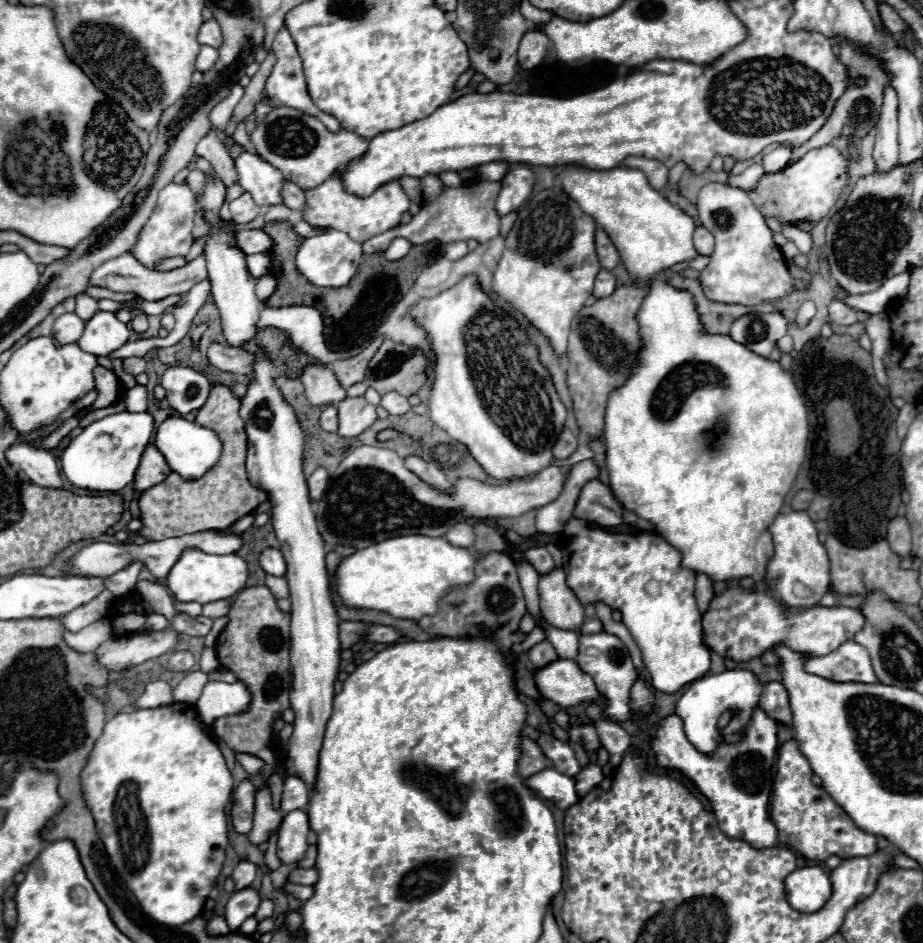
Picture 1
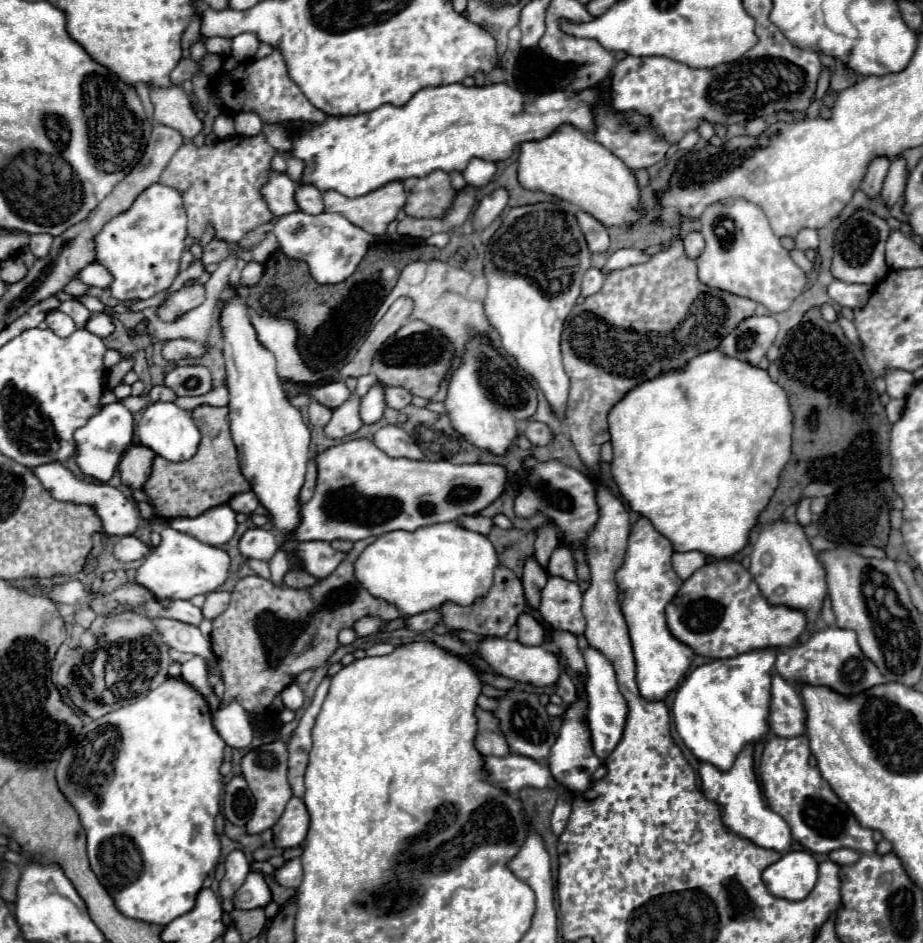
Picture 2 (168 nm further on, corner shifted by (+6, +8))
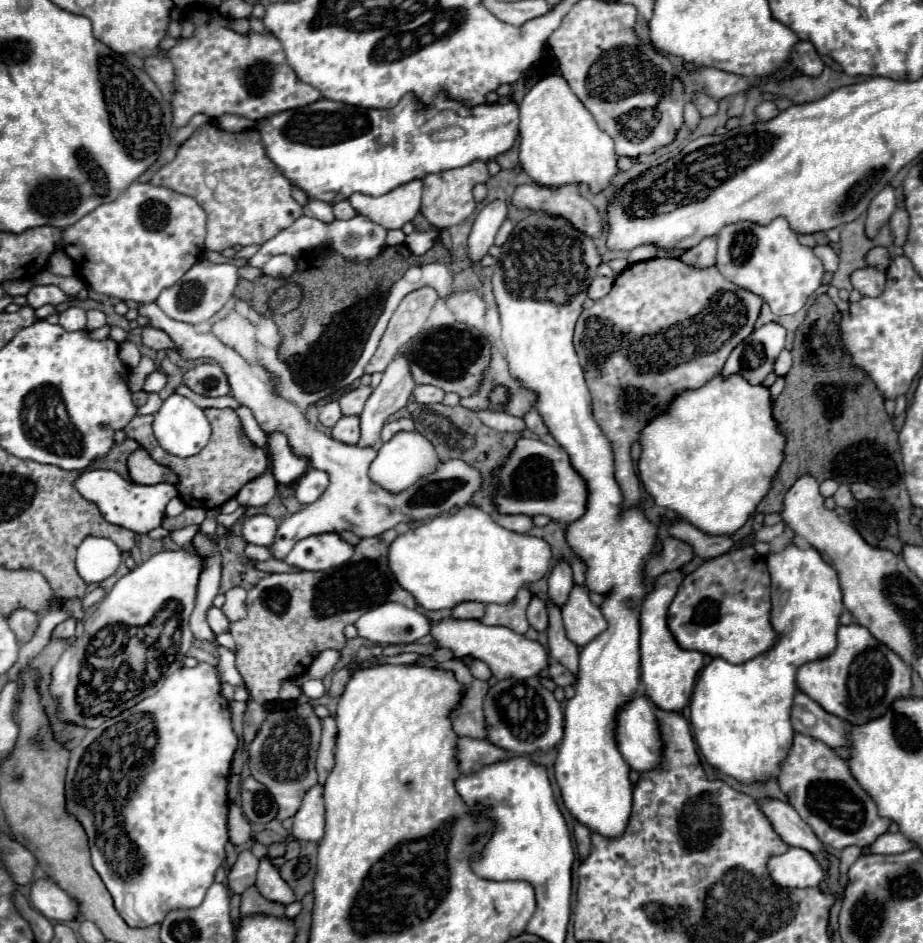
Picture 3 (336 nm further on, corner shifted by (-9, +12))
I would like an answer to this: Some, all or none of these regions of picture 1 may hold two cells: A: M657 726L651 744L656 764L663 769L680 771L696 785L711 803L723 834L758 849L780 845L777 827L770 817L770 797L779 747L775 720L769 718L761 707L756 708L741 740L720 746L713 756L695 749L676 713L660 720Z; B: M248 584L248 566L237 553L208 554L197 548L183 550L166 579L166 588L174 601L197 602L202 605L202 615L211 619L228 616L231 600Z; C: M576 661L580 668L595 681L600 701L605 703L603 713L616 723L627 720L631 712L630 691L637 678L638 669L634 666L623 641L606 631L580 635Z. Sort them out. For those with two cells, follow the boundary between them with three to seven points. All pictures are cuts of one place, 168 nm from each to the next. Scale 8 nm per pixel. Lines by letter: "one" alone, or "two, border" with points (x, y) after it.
A: one
B: two, border (230, 600), (228, 598), (217, 599), (202, 605)
C: one

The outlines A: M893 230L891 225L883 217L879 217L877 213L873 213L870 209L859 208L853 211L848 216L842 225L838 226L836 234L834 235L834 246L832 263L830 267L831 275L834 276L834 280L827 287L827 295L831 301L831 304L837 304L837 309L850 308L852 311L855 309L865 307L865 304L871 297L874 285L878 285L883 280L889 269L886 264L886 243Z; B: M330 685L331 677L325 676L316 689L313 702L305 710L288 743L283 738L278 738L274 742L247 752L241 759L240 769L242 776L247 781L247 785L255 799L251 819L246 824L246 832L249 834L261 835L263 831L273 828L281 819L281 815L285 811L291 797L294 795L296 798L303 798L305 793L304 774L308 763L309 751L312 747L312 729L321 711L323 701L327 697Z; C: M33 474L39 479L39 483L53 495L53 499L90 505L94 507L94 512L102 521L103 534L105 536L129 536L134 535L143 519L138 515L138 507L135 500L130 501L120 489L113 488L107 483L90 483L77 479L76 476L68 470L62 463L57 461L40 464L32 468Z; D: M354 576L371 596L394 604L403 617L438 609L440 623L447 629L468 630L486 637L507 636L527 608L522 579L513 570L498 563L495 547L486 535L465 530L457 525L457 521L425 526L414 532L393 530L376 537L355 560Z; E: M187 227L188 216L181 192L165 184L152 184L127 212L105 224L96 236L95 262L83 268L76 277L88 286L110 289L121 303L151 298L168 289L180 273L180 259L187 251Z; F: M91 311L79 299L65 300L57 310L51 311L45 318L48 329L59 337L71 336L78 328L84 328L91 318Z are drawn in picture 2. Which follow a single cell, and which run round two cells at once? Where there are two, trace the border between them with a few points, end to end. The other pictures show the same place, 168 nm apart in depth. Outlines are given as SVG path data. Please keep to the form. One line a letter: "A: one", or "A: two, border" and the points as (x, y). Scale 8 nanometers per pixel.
A: two, border (834, 279), (854, 282), (873, 285)
B: two, border (288, 743), (287, 780), (293, 794)
C: one
D: two, border (498, 563), (485, 595), (477, 597), (469, 605), (445, 601), (438, 609)
E: two, border (95, 262), (102, 263), (112, 276), (110, 288)
F: two, border (57, 309), (66, 313), (74, 321), (77, 328)

